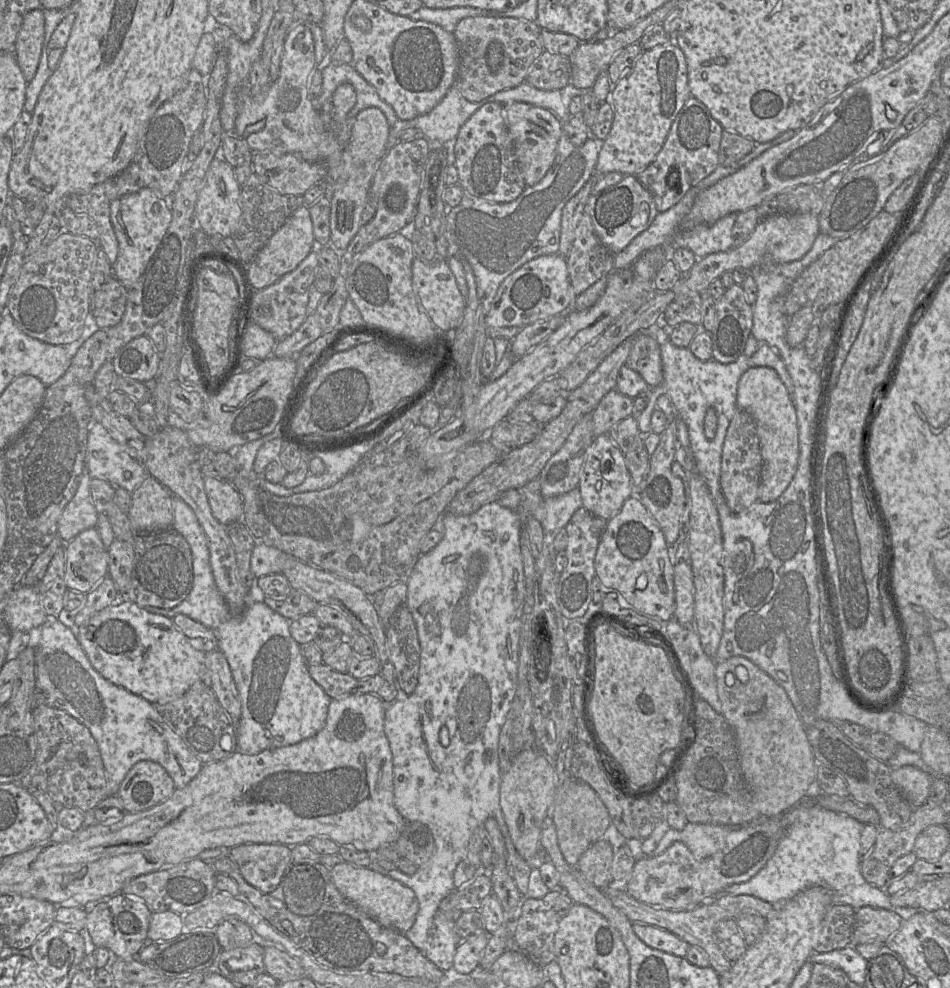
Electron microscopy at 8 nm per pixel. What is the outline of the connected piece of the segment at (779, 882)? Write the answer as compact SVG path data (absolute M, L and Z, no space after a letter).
M808 798L784 813L787 831L773 856L751 879L726 887L720 895L750 895L779 904L810 887L820 886L830 891L833 904L845 904L854 909L870 906L895 912L890 895L867 883L860 872L860 838L864 824L847 814L824 809Z

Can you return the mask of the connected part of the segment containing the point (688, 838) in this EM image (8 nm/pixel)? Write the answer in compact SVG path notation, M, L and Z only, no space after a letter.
M688 822L682 830L667 828L657 847L648 856L658 856L672 843L683 842L696 858L706 858L719 851L734 827Z

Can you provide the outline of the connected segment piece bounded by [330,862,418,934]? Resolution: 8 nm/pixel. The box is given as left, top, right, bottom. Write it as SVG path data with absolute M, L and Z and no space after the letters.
M347 862L335 865L330 872L338 891L380 925L394 928L404 934L414 924L418 912L418 901L413 890L401 882L368 867Z

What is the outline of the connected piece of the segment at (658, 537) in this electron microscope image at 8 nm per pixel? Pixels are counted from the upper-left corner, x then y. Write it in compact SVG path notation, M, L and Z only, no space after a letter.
M632 495L628 498L620 511L607 520L606 528L600 538L594 558L595 576L607 588L612 588L629 604L629 608L651 618L658 618L667 622L674 616L675 588L674 569L670 560L670 546L655 519L643 504Z

